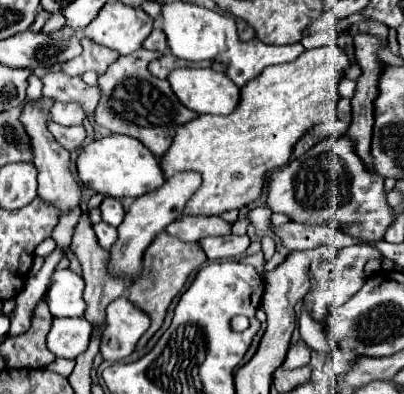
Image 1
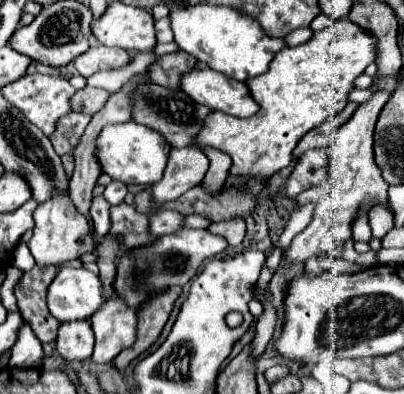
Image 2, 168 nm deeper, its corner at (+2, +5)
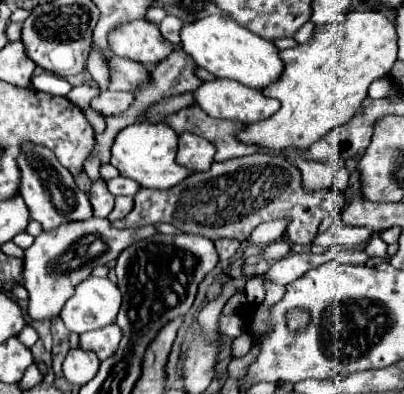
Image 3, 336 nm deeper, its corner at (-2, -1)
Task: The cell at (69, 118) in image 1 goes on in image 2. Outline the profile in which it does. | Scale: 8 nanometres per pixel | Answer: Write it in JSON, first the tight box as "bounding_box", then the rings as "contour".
{"bounding_box":[71,87,109,115],"contour":[[[93,87],[79,89],[71,97],[71,111],[93,115],[93,113],[97,113],[105,105],[107,97],[109,97],[109,93],[103,91],[103,89],[93,89]]]}

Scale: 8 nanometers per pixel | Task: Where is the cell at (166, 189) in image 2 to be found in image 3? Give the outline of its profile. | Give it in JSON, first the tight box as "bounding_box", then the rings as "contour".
{"bounding_box":[177,133,215,173],"contour":[[[179,133],[179,153],[177,161],[187,169],[199,173],[207,171],[215,155],[215,147],[211,141],[193,135],[193,133]]]}

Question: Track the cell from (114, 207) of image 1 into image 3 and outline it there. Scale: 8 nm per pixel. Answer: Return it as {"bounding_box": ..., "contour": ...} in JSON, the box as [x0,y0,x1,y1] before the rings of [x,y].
{"bounding_box":[107,175,139,195],"contour":[[[117,175],[117,177],[113,177],[111,181],[107,181],[107,185],[109,185],[109,191],[113,193],[113,195],[135,195],[137,191],[139,191],[139,183],[135,183],[133,179],[129,179],[129,177],[121,177],[121,175]]]}

